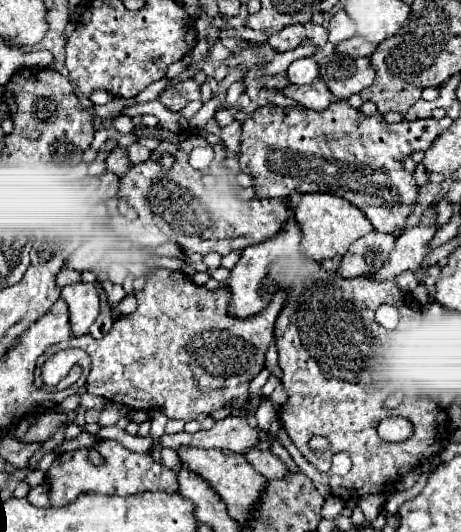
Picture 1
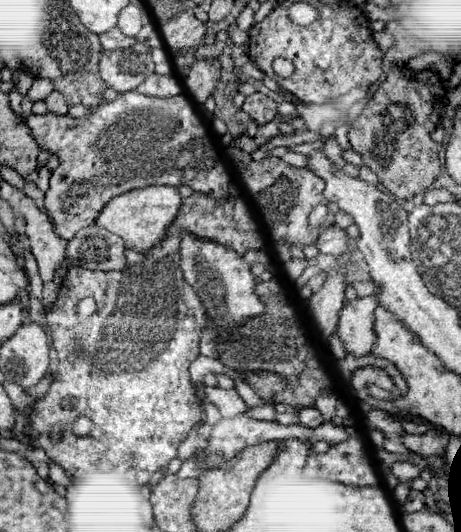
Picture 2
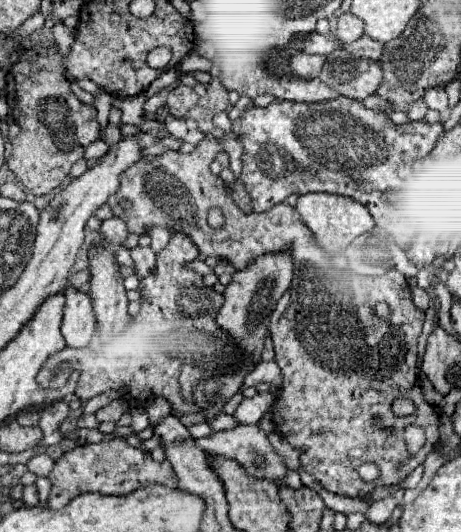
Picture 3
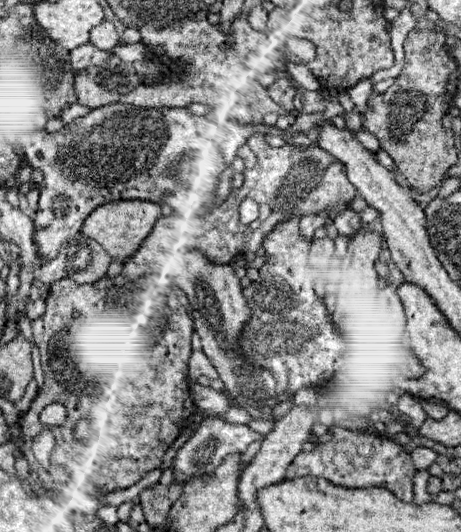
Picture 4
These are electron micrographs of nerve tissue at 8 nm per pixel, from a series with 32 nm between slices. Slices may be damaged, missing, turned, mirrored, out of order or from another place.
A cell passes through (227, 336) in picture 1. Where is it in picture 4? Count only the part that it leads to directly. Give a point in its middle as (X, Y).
(290, 332)

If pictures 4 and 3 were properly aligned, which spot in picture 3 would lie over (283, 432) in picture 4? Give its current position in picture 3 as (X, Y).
(181, 440)

